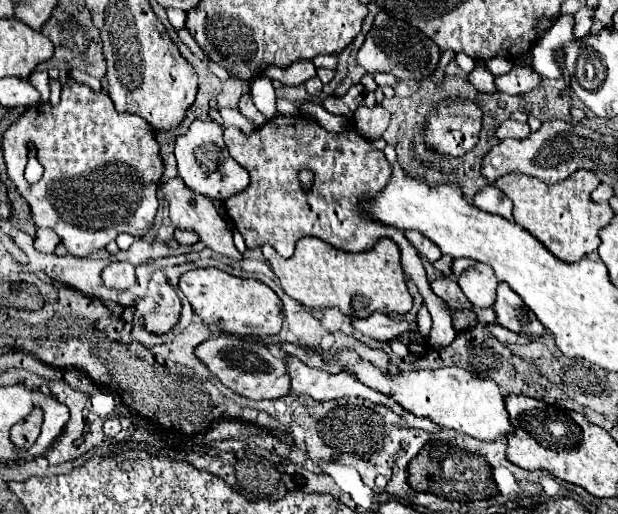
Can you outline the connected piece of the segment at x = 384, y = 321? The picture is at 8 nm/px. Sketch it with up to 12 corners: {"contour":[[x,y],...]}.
{"contour":[[381,312],[353,326],[389,342],[417,328],[417,322],[389,318]]}

